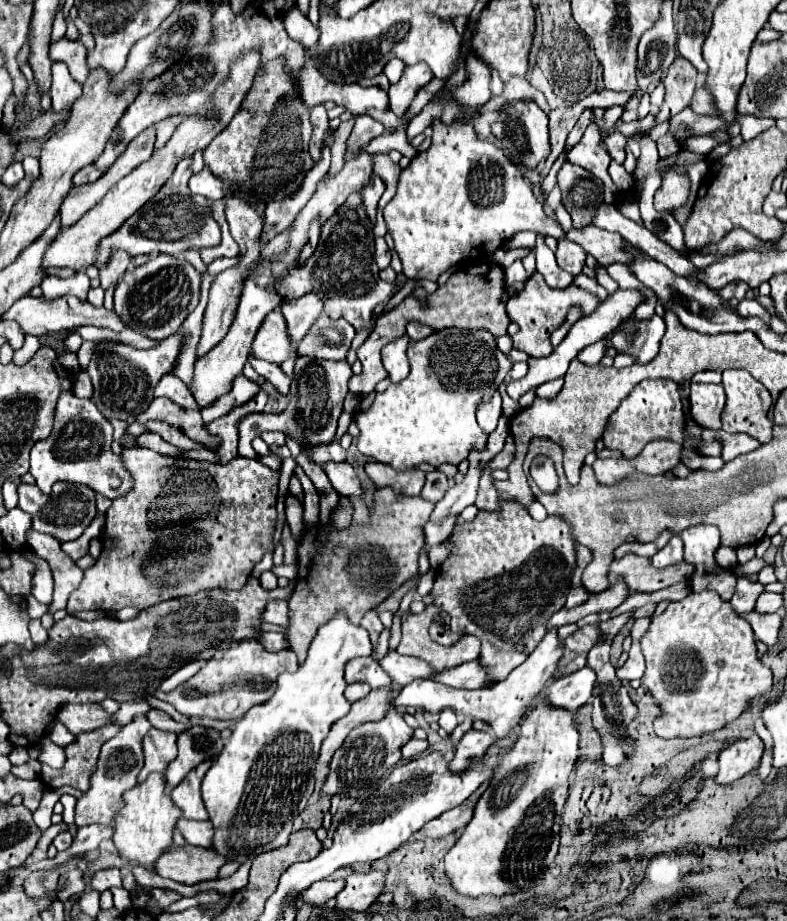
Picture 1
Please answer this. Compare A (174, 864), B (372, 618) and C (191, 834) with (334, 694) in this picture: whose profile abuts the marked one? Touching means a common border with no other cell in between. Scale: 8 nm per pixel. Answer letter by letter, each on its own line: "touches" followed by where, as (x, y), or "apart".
A: touches (221, 853)
B: touches (368, 633)
C: touches (214, 832)

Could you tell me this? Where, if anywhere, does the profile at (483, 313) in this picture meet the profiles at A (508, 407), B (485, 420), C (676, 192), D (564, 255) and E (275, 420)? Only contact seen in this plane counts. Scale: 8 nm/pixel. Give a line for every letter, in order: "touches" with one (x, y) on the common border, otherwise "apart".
A: apart
B: apart
C: apart
D: apart
E: touches (347, 383)

